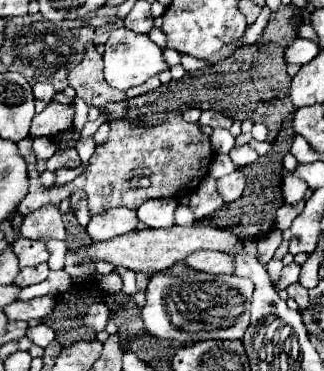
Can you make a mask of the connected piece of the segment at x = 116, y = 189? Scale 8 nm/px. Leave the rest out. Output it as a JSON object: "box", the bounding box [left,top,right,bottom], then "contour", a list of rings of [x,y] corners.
{"box":[19,113,215,215],"contour":[[[171,113],[165,123],[155,127],[137,127],[133,121],[115,121],[111,123],[109,141],[95,149],[95,155],[87,163],[87,169],[81,177],[65,185],[43,187],[37,173],[37,159],[27,159],[31,189],[27,197],[19,203],[19,213],[27,215],[45,203],[59,205],[73,191],[83,189],[89,199],[91,215],[103,213],[113,207],[137,209],[149,199],[171,197],[181,199],[191,195],[191,191],[201,183],[209,173],[209,163],[215,157],[209,135],[201,131],[201,125],[183,121],[181,113]]]}

